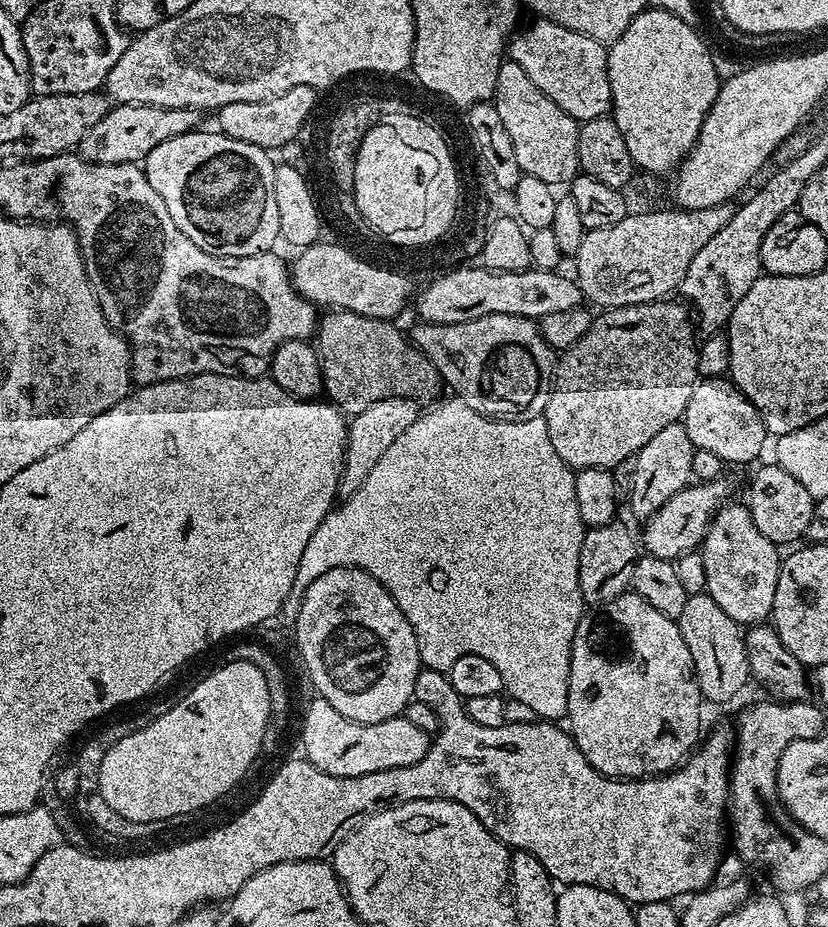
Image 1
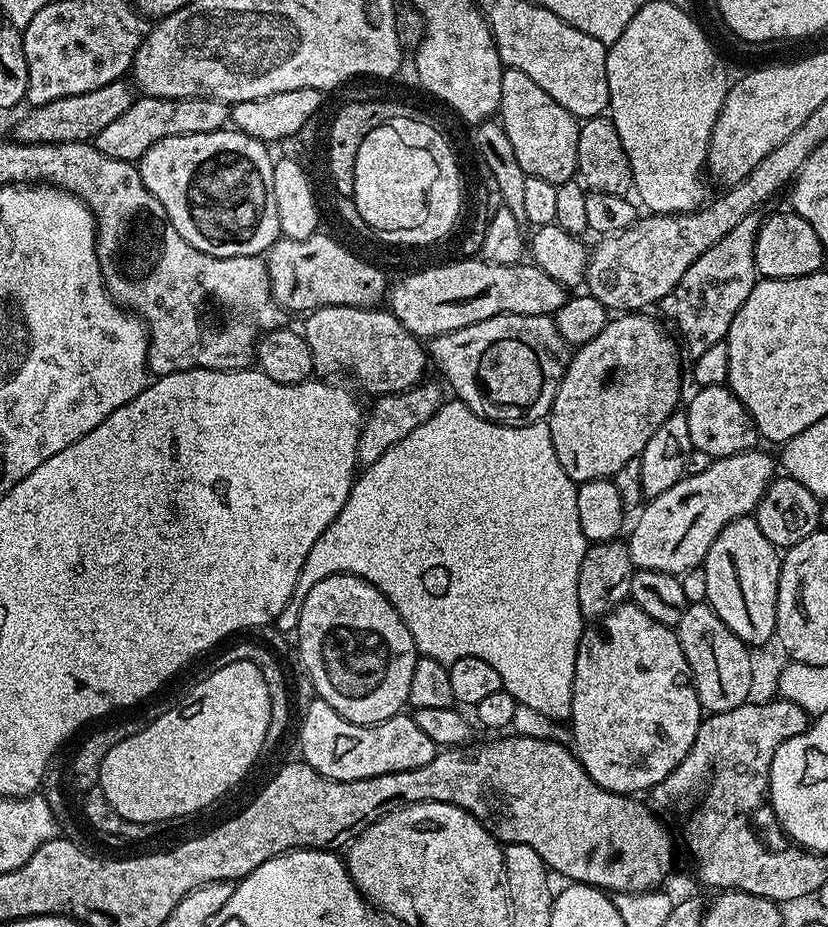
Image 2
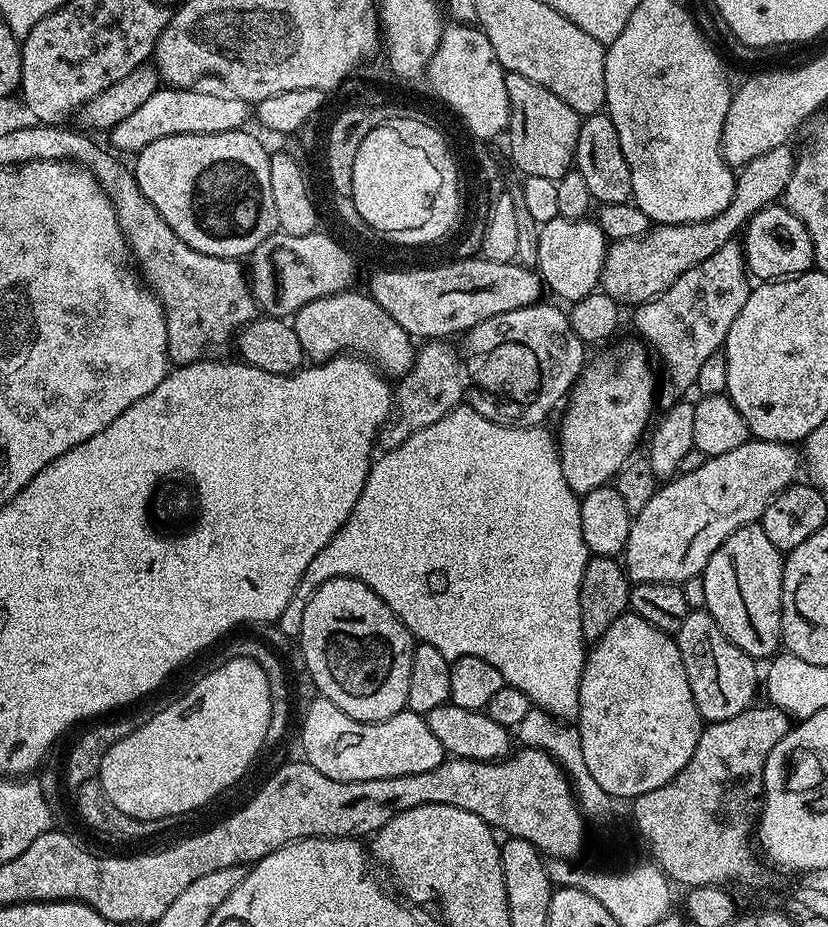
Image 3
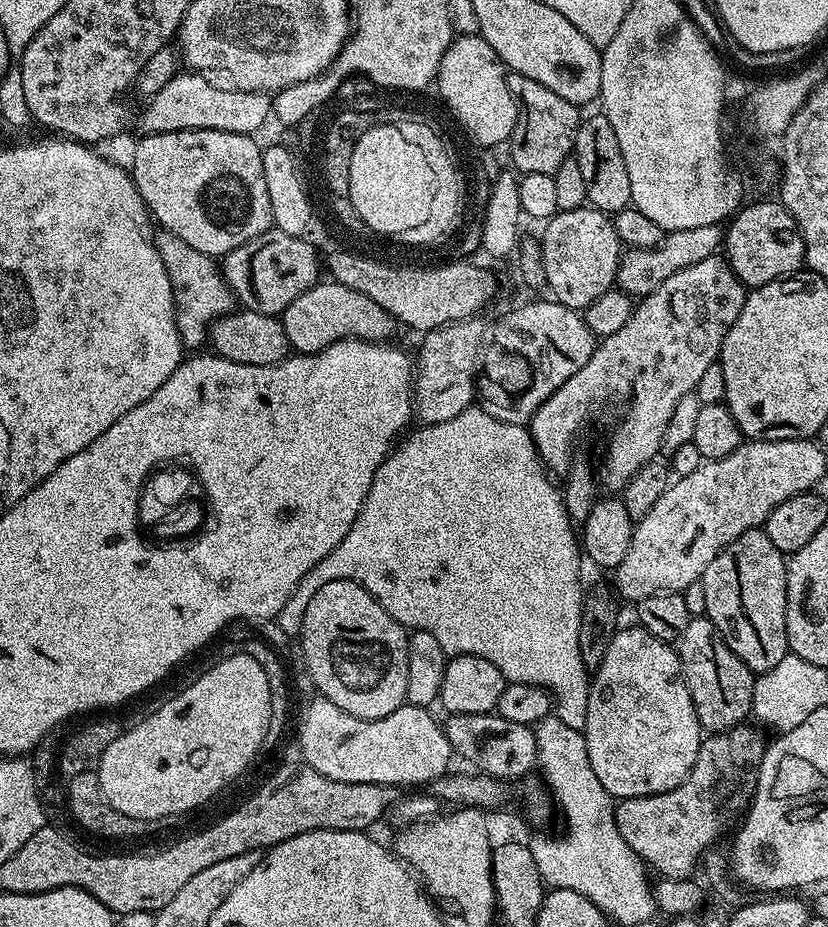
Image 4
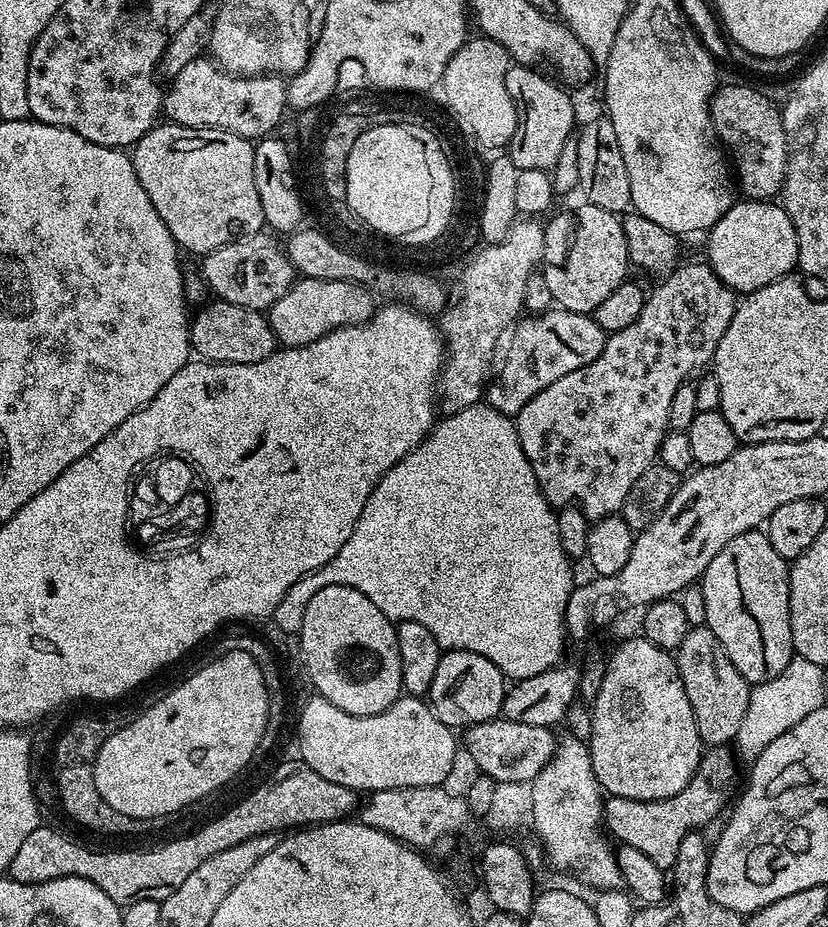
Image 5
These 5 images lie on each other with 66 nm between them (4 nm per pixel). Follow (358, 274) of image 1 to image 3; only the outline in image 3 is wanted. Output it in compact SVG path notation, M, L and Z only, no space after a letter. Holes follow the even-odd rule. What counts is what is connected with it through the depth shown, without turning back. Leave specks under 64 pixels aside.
M279 230L273 232L262 246L254 249L250 257L252 265L249 263L246 268L257 309L265 316L291 318L306 306L306 302L349 291L353 287L356 268L348 250L327 233L318 237L313 234L295 236Z

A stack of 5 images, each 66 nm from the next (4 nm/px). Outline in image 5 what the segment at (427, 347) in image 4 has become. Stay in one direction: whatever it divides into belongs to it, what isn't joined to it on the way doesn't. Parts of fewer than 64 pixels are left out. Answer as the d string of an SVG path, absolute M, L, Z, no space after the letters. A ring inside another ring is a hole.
M520 218L504 240L481 247L463 265L464 273L454 284L460 302L438 316L438 327L446 349L438 381L438 408L441 413L466 410L466 406L474 406L485 399L484 383L488 380L492 355L500 344L500 335L504 331L505 335L521 319L525 311L526 282L530 274L541 267L543 259L544 224L536 218Z

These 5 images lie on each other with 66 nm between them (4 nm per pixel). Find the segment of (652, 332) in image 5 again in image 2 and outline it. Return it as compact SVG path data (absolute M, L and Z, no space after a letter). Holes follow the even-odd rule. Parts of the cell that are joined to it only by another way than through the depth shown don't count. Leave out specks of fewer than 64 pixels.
M753 214L742 218L742 222L738 222L726 238L714 242L714 246L710 246L710 250L706 250L706 254L702 254L686 274L682 274L682 282L678 282L678 286L660 300L659 315L674 329L689 357L705 353L710 346L727 337L734 314L742 310L742 302L746 302L746 298L750 298L750 290L754 290L758 279L756 239L762 223L758 217Z

